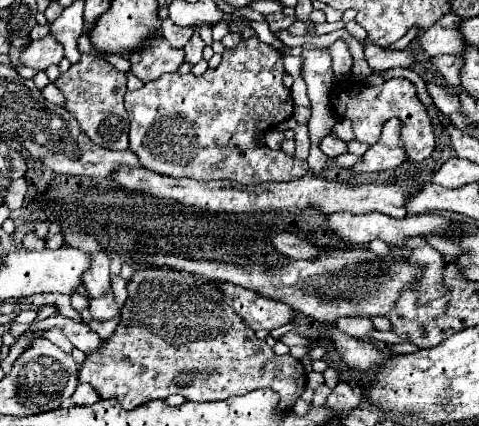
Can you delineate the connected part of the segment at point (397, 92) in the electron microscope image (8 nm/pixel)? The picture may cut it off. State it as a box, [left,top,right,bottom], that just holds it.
[331,79,435,163]

